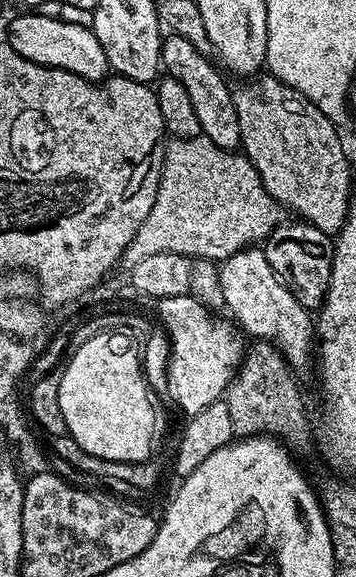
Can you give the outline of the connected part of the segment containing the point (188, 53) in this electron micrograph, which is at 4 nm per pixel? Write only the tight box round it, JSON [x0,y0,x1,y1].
[162,33,242,152]

